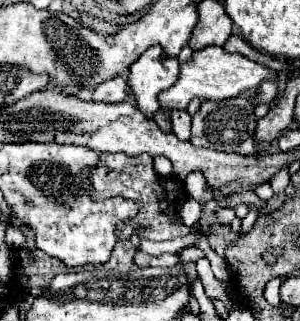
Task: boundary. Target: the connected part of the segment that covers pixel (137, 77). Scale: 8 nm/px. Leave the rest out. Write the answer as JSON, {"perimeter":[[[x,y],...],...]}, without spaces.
{"perimeter":[[[160,46],[146,50],[146,54],[130,66],[128,84],[136,96],[136,106],[144,116],[152,118],[152,114],[160,110],[158,94],[176,82],[178,66],[178,58],[166,58]]]}

